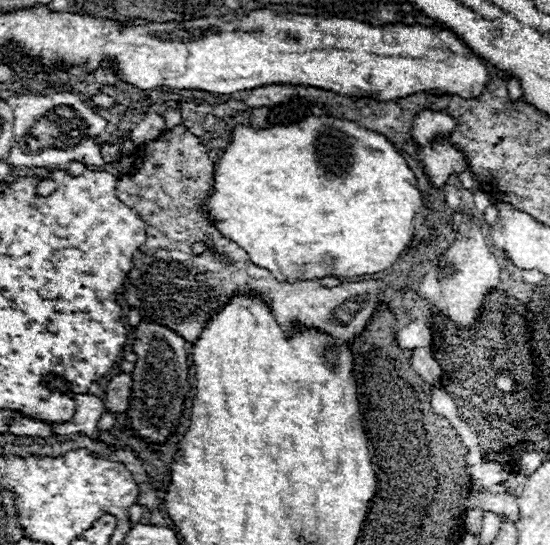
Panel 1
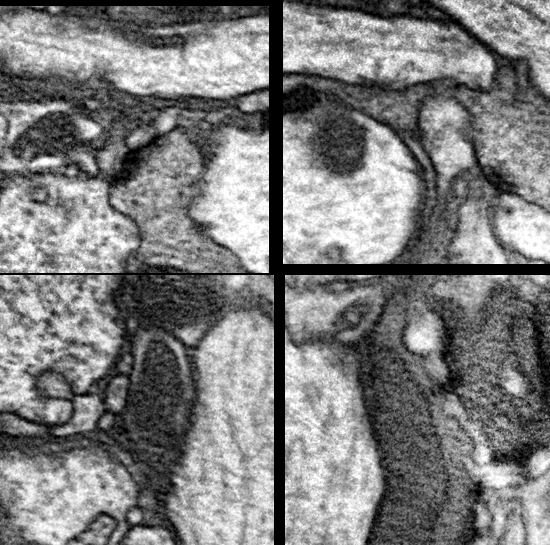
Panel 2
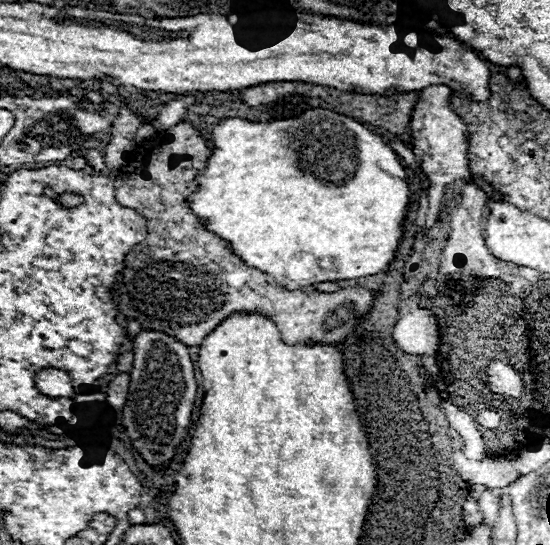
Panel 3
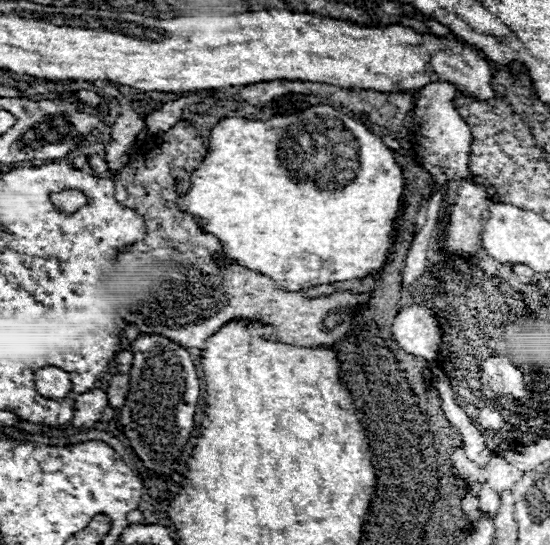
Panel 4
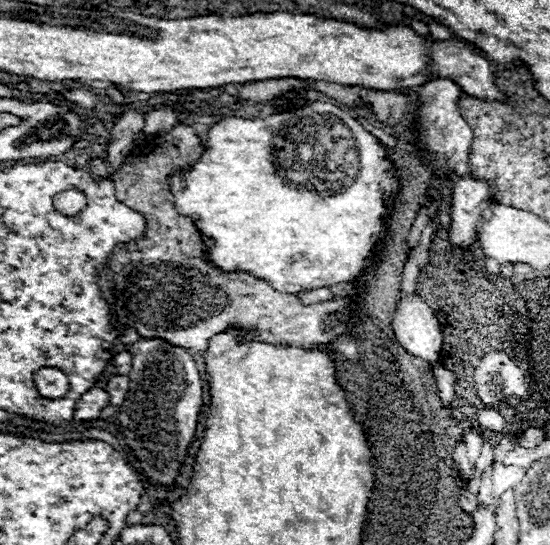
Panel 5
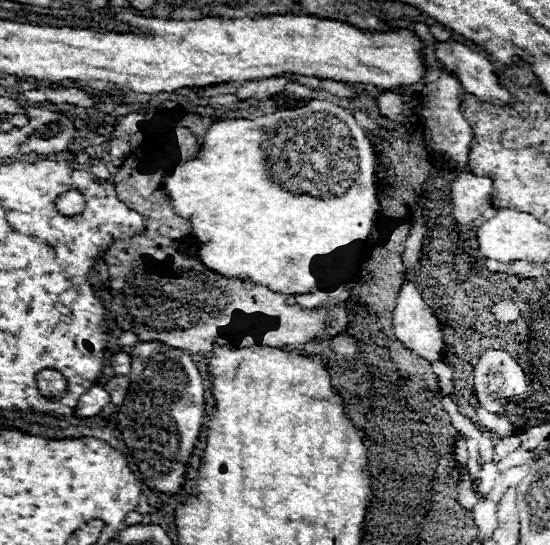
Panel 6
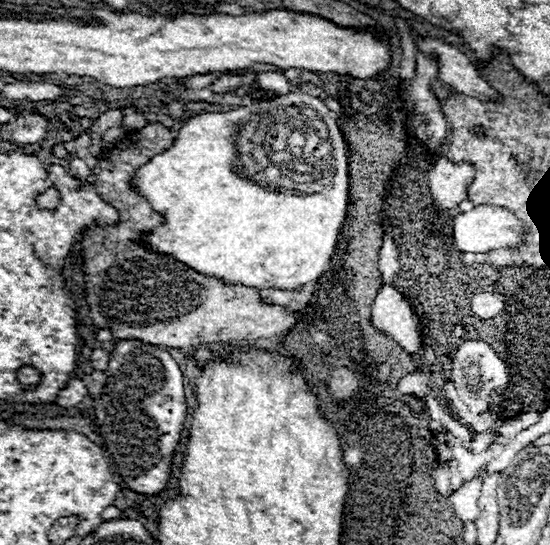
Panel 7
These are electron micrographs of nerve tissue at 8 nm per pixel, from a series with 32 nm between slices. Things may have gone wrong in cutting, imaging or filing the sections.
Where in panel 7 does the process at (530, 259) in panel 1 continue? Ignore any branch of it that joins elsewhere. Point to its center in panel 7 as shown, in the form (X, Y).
(486, 228)

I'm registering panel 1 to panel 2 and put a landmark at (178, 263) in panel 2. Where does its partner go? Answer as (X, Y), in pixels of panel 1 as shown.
(184, 257)

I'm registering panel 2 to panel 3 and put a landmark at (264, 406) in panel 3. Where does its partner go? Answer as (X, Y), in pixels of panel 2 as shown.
(263, 408)

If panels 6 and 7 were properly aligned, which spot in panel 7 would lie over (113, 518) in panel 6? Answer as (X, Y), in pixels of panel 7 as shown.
(92, 512)

